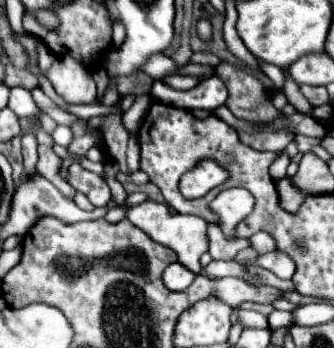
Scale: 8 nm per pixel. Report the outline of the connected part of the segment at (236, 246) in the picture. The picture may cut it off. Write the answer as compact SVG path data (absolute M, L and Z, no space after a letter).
M210 224L210 254L214 260L234 260L236 254L244 248L250 246L248 238L236 238L236 240L226 240L222 230L216 224Z

